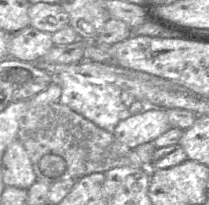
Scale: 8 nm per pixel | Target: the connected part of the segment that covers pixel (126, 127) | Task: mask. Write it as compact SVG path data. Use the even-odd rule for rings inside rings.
M153 108L121 120L113 134L120 142L134 149L141 144L154 141L169 128L171 124L166 109Z

